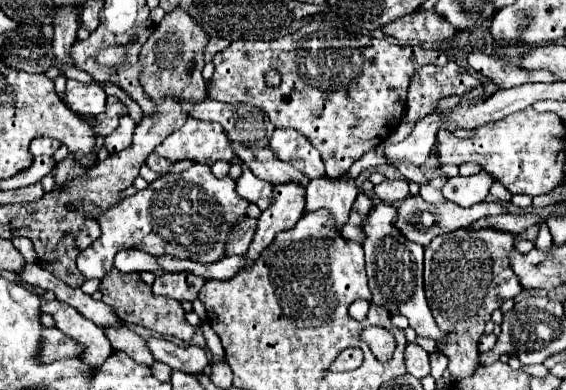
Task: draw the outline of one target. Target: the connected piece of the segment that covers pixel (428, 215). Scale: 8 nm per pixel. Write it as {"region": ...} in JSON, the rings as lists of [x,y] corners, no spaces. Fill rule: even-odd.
{"region":[[[408,196],[402,202],[402,206],[398,208],[398,216],[394,220],[394,226],[398,230],[402,230],[402,234],[410,242],[418,242],[420,246],[428,246],[434,236],[440,236],[440,234],[446,234],[446,232],[454,232],[458,228],[466,228],[470,222],[476,222],[478,218],[494,216],[494,214],[502,214],[502,212],[506,212],[506,210],[500,204],[496,204],[496,202],[480,202],[480,204],[474,204],[470,208],[456,206],[454,202],[446,202],[446,206],[430,206],[420,196]]]}

